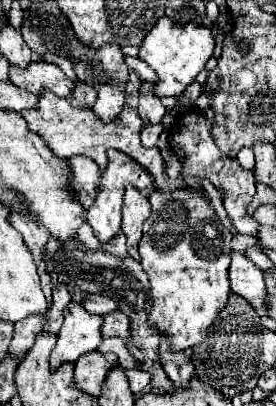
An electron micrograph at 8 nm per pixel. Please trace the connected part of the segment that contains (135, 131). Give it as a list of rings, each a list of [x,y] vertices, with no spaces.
[[[44,91],[44,95],[40,95],[40,103],[36,109],[32,111],[24,111],[22,117],[28,123],[28,129],[34,131],[36,135],[40,135],[46,145],[52,149],[54,155],[58,157],[74,157],[74,155],[86,155],[90,159],[94,159],[98,163],[100,169],[106,167],[106,151],[108,149],[118,149],[122,153],[126,153],[128,157],[132,157],[136,163],[140,163],[154,179],[154,187],[162,193],[170,193],[174,189],[188,189],[188,185],[182,179],[168,179],[166,177],[166,167],[164,167],[164,159],[160,155],[158,149],[146,149],[140,143],[140,130],[142,129],[142,121],[136,113],[136,105],[138,103],[128,103],[124,107],[124,111],[114,121],[110,123],[102,123],[100,119],[96,119],[92,109],[80,109],[80,107],[72,107],[68,99],[60,99],[56,95],[52,95],[52,91]]]

